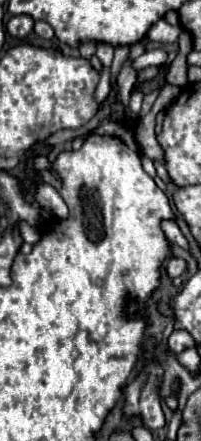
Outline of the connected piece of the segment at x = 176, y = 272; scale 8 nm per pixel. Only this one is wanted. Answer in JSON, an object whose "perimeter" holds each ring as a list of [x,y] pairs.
{"perimeter":[[[173,257],[173,259],[169,259],[169,263],[167,263],[167,267],[165,267],[165,271],[167,271],[167,275],[171,277],[171,279],[175,279],[175,277],[179,277],[183,271],[185,271],[185,261],[183,259],[177,259],[177,257]]]}

